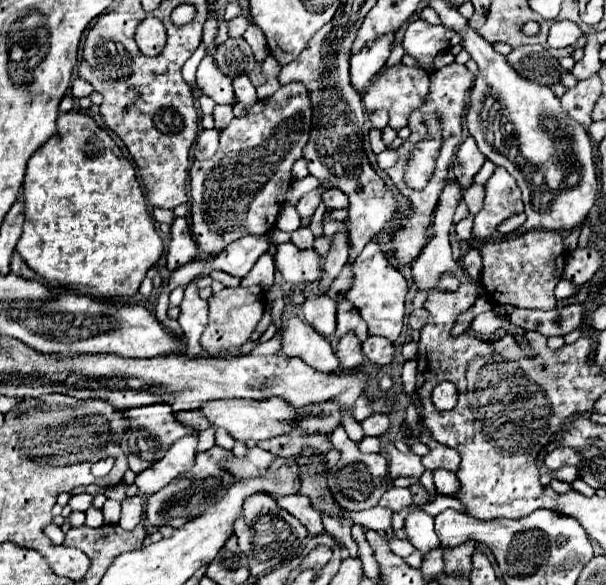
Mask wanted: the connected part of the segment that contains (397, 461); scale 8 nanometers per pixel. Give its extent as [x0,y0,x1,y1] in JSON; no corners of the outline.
[384,442,426,480]

